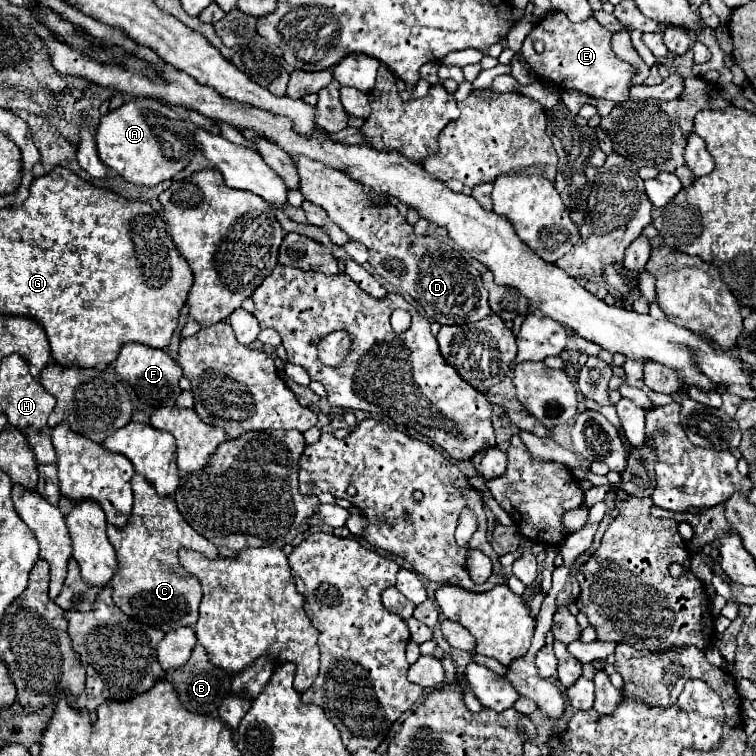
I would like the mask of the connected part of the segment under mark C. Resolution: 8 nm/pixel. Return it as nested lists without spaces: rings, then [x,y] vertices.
[[[134,474],[132,490],[134,508],[128,524],[124,528],[108,526],[108,538],[118,554],[118,572],[110,582],[114,602],[124,614],[162,632],[170,632],[180,626],[194,626],[198,620],[202,588],[198,578],[180,566],[178,550],[190,548],[212,560],[218,558],[218,550],[212,542],[192,530],[180,516],[172,498],[160,498],[146,478]]]

